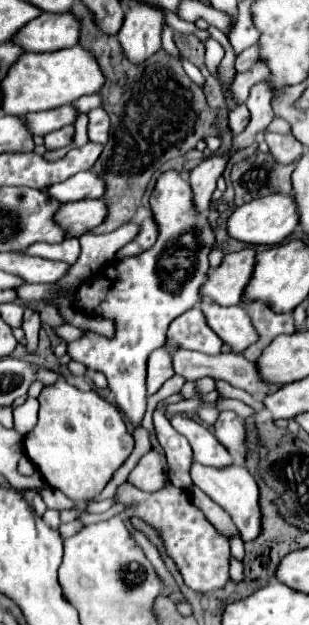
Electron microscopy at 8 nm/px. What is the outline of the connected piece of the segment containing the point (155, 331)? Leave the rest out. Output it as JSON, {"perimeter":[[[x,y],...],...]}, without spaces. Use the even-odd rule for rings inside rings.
{"perimeter":[[[169,170],[159,176],[151,194],[151,214],[159,236],[149,250],[109,264],[75,288],[63,288],[59,284],[25,284],[17,292],[25,300],[49,300],[51,304],[63,292],[71,306],[85,312],[89,318],[105,318],[115,324],[115,334],[111,338],[83,330],[79,340],[67,344],[67,354],[71,360],[81,362],[87,370],[107,376],[109,390],[115,394],[119,410],[129,416],[133,426],[141,424],[147,408],[147,358],[155,348],[165,344],[171,320],[199,302],[201,286],[205,284],[211,268],[209,252],[215,248],[215,232],[209,220],[195,210],[193,190],[179,172]]]}

